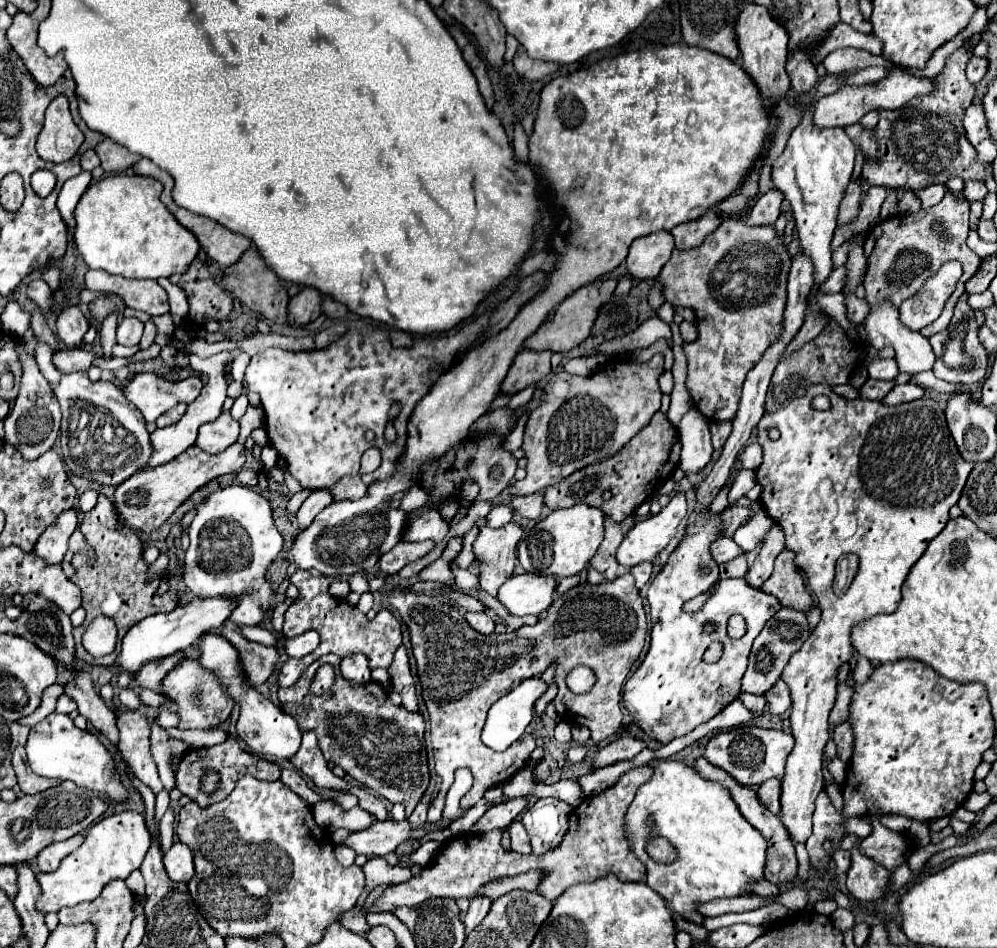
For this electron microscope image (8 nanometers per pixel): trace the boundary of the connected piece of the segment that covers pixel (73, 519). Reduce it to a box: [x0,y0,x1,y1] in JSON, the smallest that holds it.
[33,509,77,563]

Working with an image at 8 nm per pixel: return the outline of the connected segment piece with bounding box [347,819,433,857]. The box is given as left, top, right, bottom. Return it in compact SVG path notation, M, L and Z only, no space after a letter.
M385 819L385 821L377 821L375 825L371 825L365 831L351 833L347 839L347 847L367 857L373 857L373 855L381 857L381 855L395 851L395 847L401 841L407 841L415 831L423 831L427 835L433 833L433 831L425 831L425 825L419 825L417 829L413 829L407 821Z

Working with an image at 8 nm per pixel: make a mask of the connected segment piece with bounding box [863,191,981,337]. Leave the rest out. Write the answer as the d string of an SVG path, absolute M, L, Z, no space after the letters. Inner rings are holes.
M947 193L939 205L933 205L929 209L919 209L911 215L895 215L891 219L885 219L879 225L873 225L867 231L865 237L865 257L867 257L867 275L865 275L865 291L867 301L871 305L881 305L883 301L889 301L891 305L899 307L905 299L915 295L915 289L923 285L923 281L935 271L941 269L947 261L959 261L963 265L963 275L953 291L953 295L947 300L939 319L923 329L921 333L925 337L931 337L939 331L947 330L958 298L963 293L963 283L971 279L971 275L977 271L981 257L977 257L967 247L967 235L969 235L969 216L971 215L971 203L967 199L959 199L955 193ZM935 225L945 227L945 235L935 231Z

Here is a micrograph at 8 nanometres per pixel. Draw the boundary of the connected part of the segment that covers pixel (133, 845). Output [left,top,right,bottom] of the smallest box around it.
[37,811,151,913]

